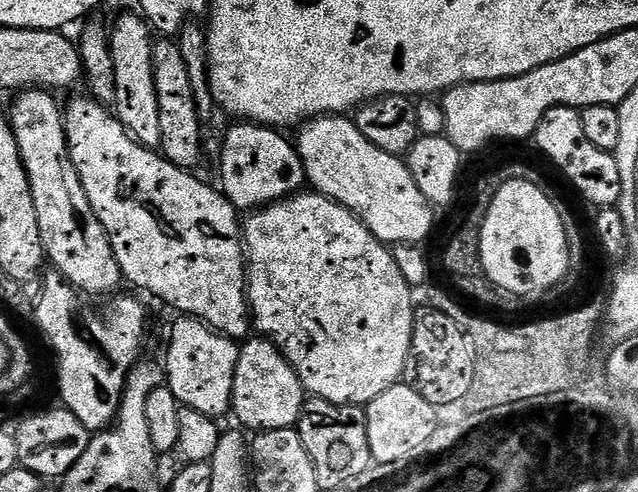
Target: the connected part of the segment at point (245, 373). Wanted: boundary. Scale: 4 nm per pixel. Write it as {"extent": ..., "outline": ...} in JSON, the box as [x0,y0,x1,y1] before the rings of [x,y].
{"extent":[230,335,305,431],"outline":[[[252,335],[239,346],[230,413],[245,425],[245,430],[274,431],[299,426],[305,400],[303,383],[275,343],[263,335]]]}

